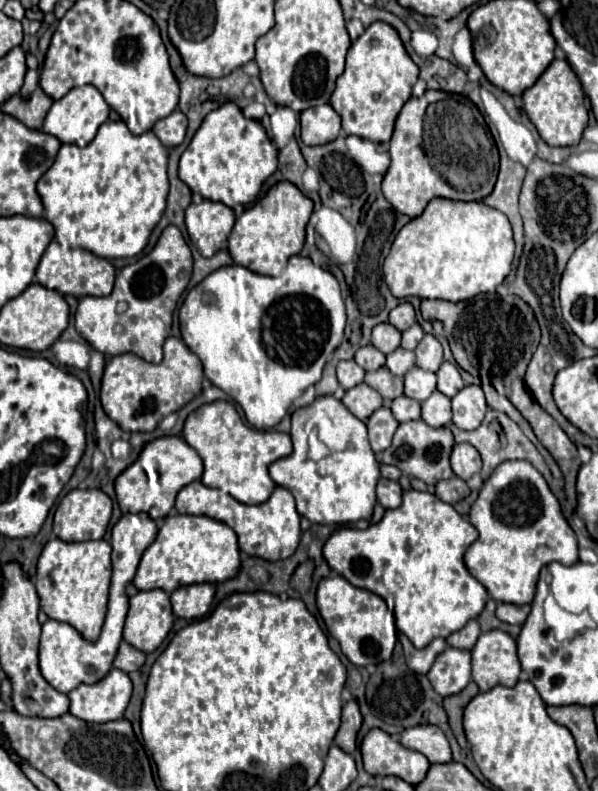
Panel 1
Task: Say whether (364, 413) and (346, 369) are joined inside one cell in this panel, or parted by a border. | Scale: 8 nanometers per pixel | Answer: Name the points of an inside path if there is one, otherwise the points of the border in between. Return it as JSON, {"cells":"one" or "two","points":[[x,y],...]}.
{"cells":"two","points":[[345,390],[352,389],[352,387],[355,387],[356,385],[359,385],[360,383],[364,382]]}

